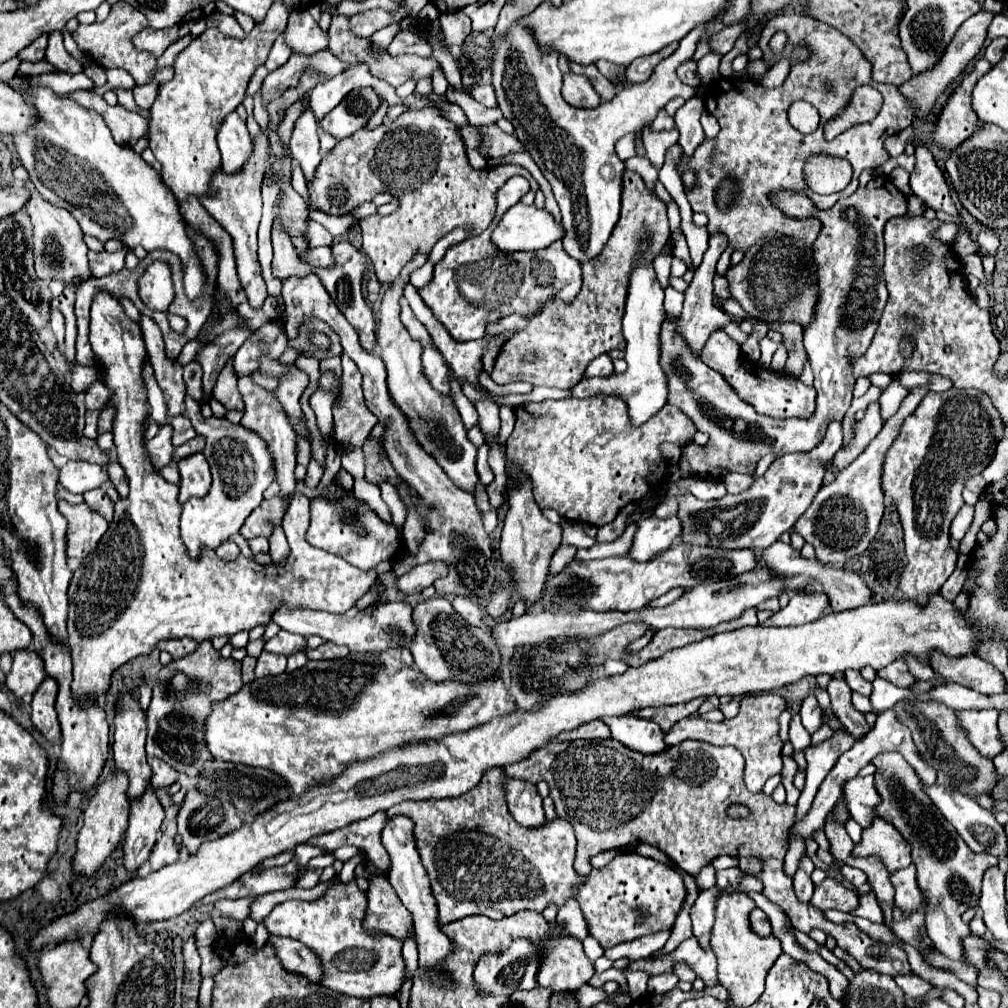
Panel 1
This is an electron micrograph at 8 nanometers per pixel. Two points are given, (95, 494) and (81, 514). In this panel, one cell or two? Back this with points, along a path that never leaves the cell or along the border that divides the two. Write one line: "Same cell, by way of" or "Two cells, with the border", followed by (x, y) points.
Two cells, with the border (85, 502), (88, 504), (88, 507), (90, 507), (90, 509), (93, 509), (94, 511), (100, 513), (100, 515), (104, 517), (104, 519), (109, 524)

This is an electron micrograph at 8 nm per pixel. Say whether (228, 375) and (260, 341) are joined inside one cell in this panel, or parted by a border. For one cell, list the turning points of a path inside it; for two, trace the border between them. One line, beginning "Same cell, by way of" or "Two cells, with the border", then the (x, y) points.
Two cells, with the border (233, 357), (233, 364), (236, 373), (239, 376)

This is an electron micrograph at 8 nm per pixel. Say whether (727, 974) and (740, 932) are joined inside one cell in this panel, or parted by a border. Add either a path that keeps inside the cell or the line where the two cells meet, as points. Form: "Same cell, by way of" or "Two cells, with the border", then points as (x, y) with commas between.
Same cell, by way of (738, 962)

